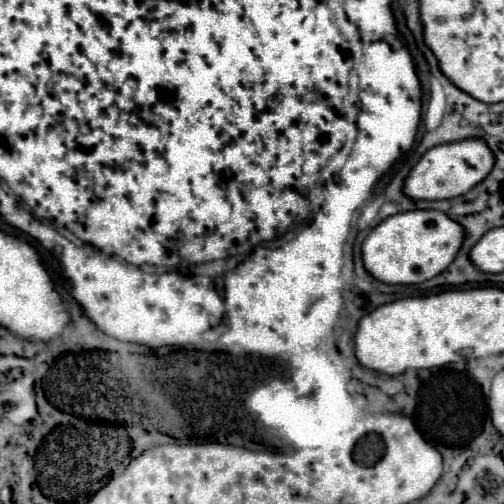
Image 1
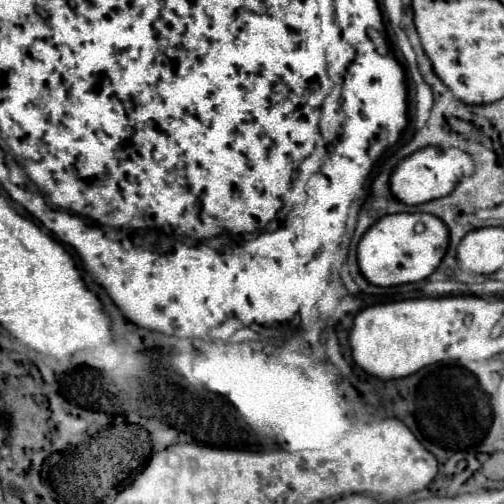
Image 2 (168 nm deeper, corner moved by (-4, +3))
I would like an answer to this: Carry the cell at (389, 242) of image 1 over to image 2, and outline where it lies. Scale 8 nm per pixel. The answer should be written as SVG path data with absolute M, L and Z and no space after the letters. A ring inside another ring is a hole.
M387 214L377 220L361 238L357 264L365 280L373 286L399 286L425 280L439 266L447 252L449 230L433 214Z

